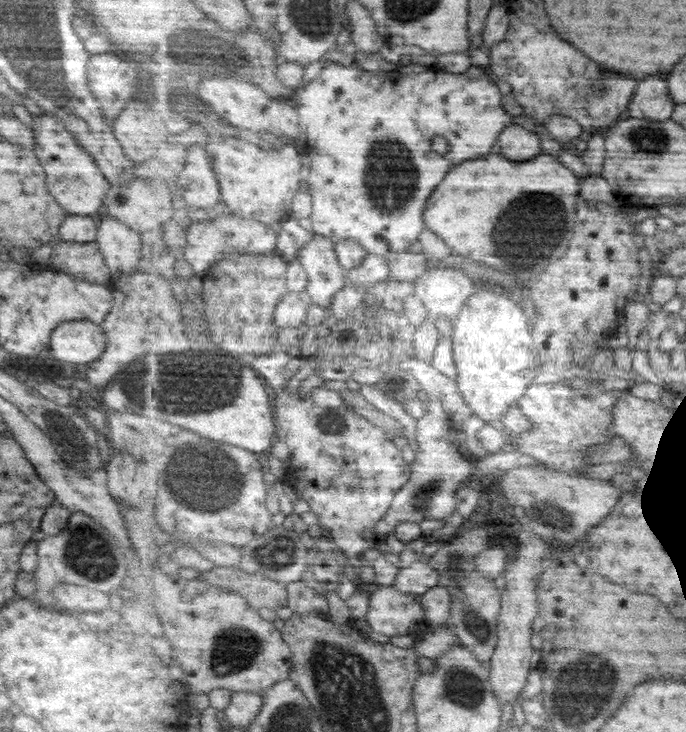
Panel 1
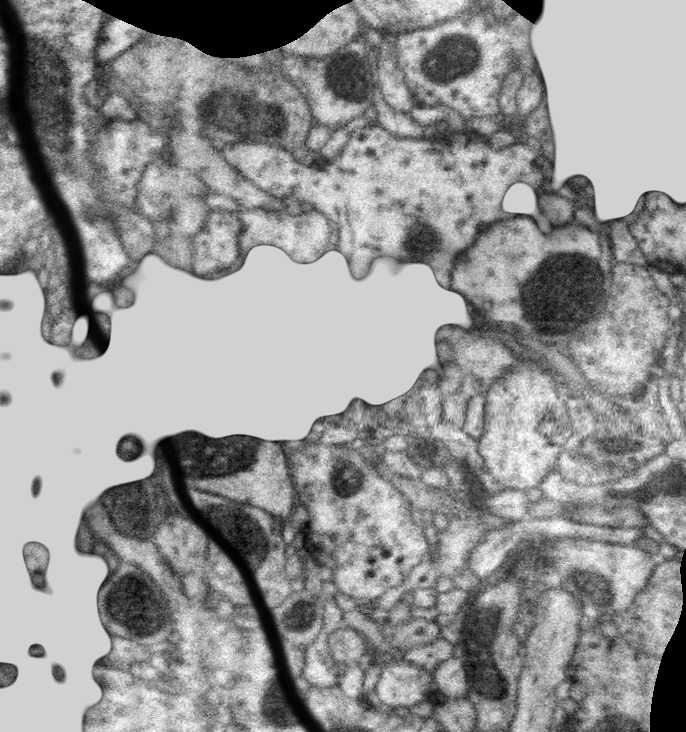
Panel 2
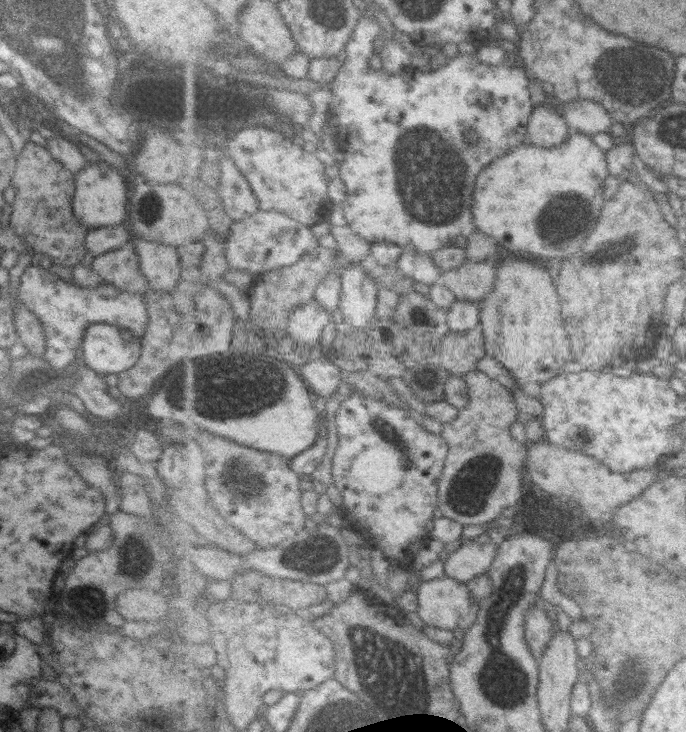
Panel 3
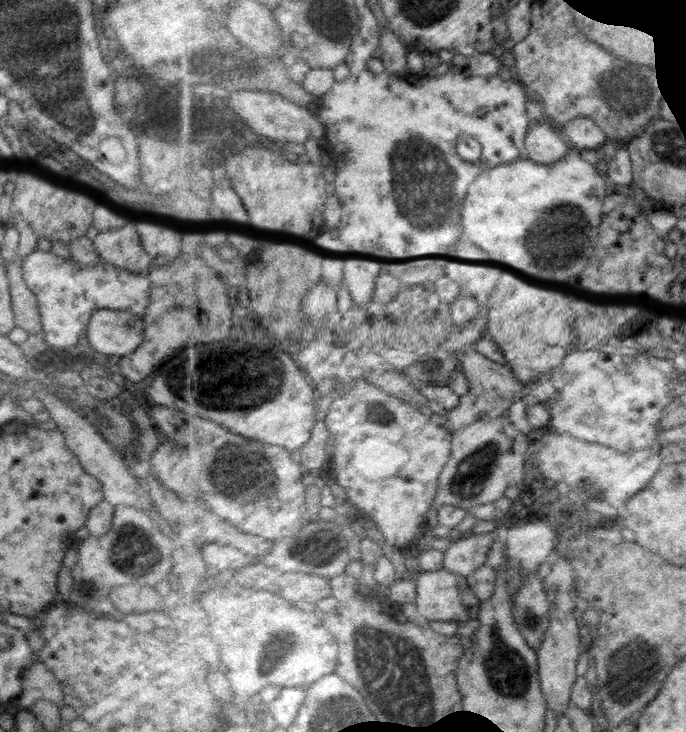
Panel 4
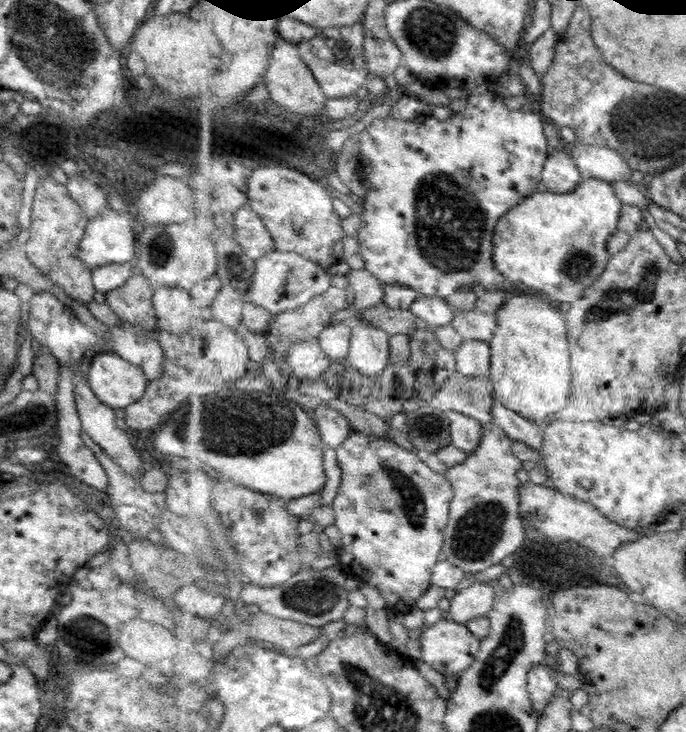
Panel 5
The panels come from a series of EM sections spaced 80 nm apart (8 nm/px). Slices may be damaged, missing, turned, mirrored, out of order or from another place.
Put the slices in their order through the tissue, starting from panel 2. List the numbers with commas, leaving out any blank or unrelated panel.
2, 1, 4, 3, 5

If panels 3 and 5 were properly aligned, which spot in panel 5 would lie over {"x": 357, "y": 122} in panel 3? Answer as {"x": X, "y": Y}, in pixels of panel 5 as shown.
{"x": 372, "y": 163}

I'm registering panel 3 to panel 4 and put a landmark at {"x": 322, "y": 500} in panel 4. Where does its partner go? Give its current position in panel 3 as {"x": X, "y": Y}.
{"x": 321, "y": 505}

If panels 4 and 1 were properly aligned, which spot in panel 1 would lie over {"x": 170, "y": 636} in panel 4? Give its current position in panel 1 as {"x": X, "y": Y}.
{"x": 125, "y": 638}

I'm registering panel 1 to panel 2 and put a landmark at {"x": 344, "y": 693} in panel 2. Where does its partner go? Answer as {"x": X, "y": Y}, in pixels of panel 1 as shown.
{"x": 329, "y": 624}

